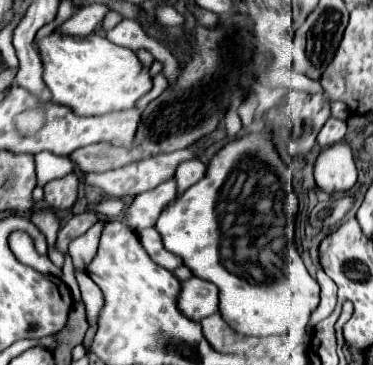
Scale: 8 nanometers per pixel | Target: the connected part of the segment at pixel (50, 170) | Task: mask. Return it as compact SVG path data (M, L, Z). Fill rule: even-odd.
M40 151L36 153L36 173L38 173L38 187L34 191L34 199L44 199L44 191L42 187L52 181L52 179L60 179L68 173L74 171L74 163L70 163L68 157L60 157L54 155L50 151Z

